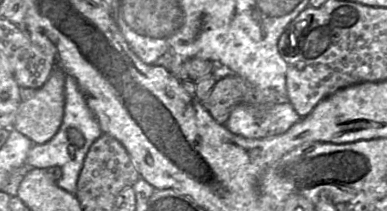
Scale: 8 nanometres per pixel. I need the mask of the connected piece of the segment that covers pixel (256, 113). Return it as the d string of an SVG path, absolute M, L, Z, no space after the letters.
M289 102L273 105L235 106L224 124L233 134L249 139L261 139L285 133L301 117Z

